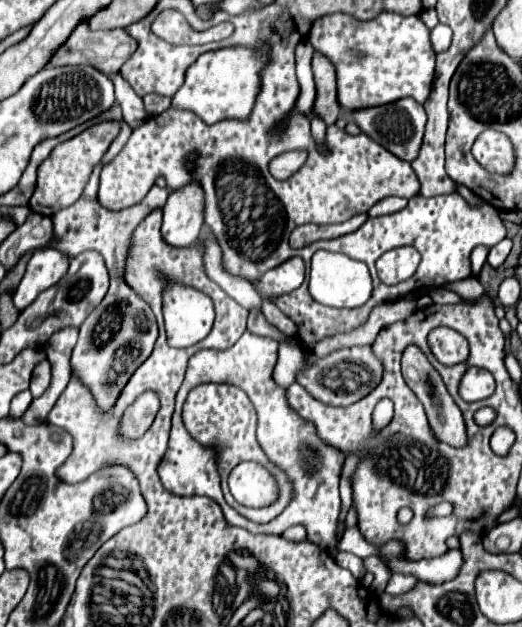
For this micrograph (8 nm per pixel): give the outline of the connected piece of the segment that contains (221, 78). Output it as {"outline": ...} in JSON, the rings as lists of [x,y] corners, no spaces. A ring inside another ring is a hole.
{"outline":[[[246,46],[220,48],[202,54],[188,70],[182,88],[172,96],[170,108],[190,110],[208,124],[220,122],[224,118],[244,118],[250,114],[254,98],[260,90],[260,62],[266,60],[266,54],[254,52]]]}

